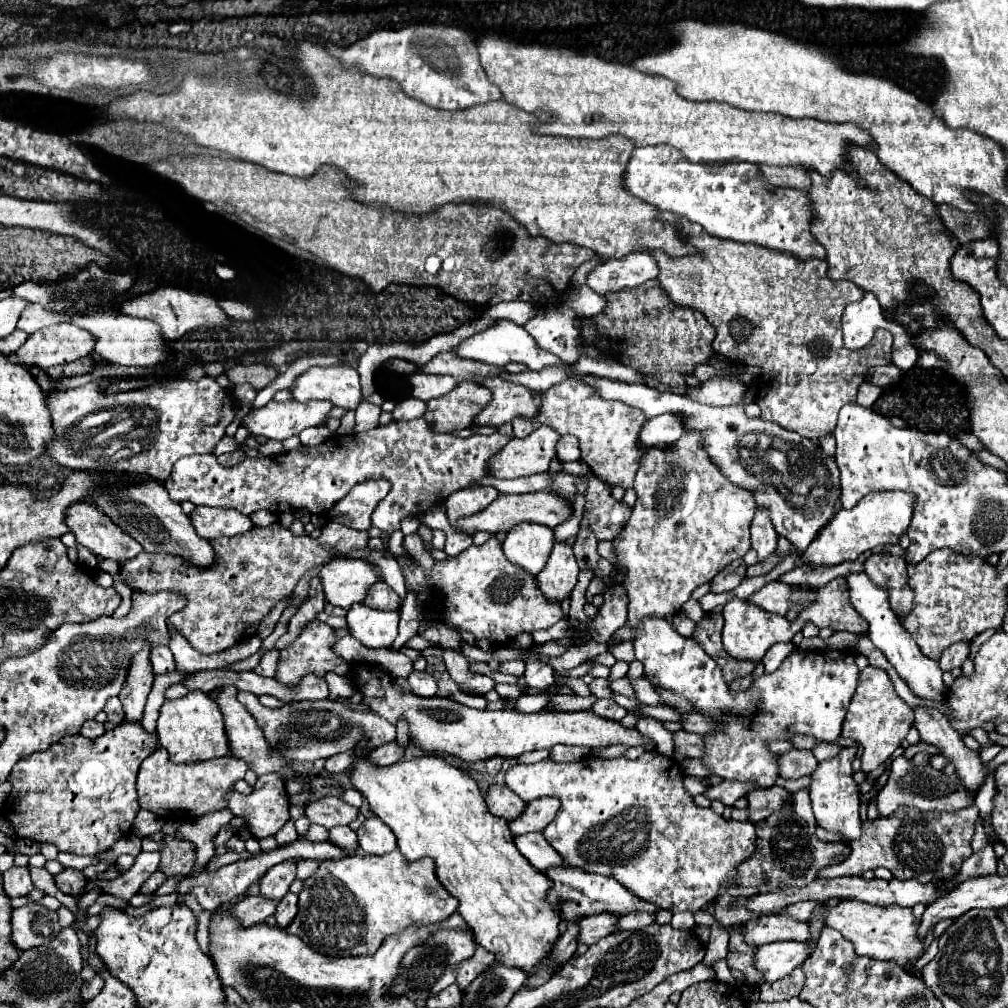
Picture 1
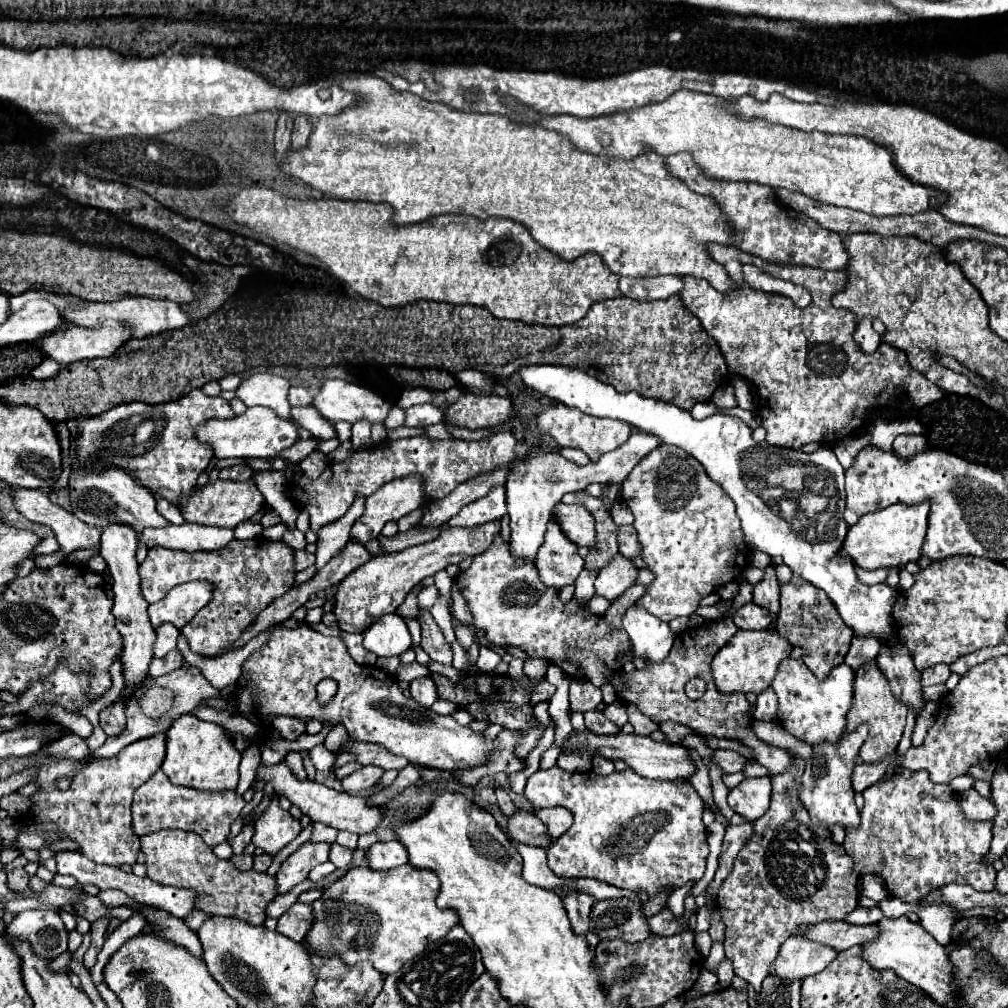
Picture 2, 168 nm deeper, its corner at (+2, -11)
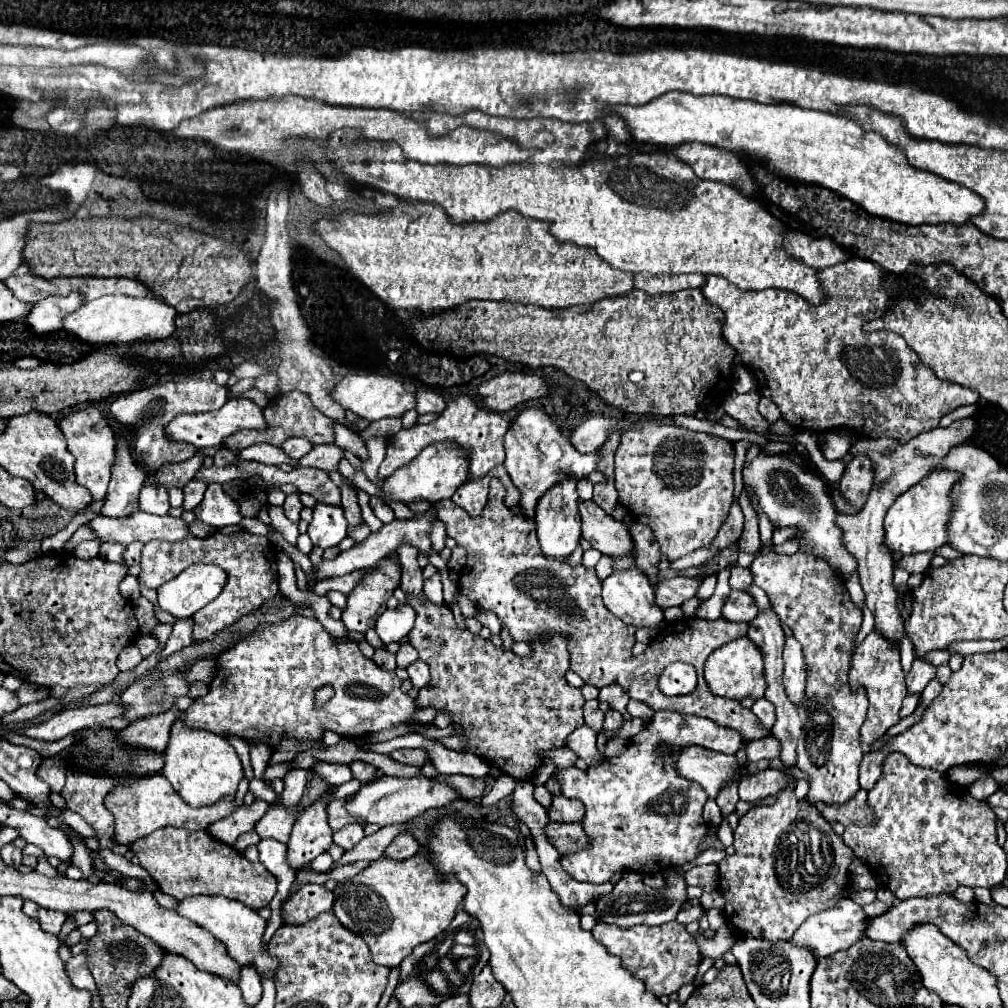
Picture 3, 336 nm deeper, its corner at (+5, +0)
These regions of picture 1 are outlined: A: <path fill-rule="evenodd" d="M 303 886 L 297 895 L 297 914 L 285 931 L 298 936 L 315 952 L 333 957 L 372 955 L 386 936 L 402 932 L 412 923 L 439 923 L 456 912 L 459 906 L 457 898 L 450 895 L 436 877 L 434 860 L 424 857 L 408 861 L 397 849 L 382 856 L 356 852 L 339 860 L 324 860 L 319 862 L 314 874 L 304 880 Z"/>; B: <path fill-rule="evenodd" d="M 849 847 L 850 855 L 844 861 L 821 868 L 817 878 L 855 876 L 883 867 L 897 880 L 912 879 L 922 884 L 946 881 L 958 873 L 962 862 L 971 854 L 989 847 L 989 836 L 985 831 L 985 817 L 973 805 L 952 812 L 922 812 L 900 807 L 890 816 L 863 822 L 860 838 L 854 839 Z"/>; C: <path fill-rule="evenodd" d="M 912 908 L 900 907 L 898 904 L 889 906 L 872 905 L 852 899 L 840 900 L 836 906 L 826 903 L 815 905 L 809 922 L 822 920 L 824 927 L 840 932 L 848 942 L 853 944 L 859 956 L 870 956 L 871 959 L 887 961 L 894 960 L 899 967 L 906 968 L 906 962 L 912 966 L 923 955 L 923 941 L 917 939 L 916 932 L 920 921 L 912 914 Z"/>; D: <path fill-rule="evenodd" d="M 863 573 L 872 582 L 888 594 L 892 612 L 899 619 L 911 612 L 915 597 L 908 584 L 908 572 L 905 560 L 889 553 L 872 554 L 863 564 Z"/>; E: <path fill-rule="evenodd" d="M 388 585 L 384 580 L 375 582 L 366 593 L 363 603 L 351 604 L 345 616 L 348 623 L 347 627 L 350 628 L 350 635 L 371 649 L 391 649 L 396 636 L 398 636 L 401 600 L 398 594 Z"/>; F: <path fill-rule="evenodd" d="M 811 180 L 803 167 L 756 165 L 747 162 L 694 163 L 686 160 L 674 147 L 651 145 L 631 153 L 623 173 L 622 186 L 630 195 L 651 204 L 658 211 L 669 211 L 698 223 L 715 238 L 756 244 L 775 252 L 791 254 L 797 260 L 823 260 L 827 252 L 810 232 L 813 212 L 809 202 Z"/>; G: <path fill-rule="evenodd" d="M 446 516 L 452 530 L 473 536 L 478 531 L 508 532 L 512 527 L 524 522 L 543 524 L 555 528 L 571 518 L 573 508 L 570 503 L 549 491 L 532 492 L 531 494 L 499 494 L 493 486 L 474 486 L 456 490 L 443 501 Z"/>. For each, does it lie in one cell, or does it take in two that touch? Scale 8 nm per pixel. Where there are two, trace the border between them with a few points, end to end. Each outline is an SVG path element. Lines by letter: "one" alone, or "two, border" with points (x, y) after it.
A: one
B: two, border (978, 814), (974, 821), (973, 834), (970, 841), (973, 852)
C: one
D: one
E: two, border (362, 603), (373, 609), (398, 611)
F: two, border (758, 165), (757, 167), (770, 183), (779, 186), (796, 187), (807, 192)
G: two, border (499, 494), (487, 507), (463, 518), (456, 525), (457, 529)

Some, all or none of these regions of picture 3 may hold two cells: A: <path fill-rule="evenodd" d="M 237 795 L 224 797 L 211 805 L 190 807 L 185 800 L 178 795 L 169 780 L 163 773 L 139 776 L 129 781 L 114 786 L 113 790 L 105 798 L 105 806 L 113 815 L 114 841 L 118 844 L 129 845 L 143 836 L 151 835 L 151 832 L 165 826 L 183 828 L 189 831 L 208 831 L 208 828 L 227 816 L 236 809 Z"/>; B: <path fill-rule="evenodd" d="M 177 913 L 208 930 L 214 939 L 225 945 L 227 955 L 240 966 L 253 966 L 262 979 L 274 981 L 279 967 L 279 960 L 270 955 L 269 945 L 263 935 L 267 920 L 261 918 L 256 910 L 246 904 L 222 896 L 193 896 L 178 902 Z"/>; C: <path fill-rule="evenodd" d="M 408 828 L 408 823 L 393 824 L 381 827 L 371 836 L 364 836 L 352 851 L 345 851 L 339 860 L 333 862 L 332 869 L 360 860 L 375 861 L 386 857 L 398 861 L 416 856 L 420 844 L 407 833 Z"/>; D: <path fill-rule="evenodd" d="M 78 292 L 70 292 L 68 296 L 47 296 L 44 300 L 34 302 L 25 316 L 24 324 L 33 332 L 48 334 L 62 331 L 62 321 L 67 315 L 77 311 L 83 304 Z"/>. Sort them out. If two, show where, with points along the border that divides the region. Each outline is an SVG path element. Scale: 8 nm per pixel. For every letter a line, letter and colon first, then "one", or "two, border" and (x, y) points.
A: one
B: one
C: two, border (406, 832), (400, 832), (387, 845), (383, 850), (384, 856)
D: one

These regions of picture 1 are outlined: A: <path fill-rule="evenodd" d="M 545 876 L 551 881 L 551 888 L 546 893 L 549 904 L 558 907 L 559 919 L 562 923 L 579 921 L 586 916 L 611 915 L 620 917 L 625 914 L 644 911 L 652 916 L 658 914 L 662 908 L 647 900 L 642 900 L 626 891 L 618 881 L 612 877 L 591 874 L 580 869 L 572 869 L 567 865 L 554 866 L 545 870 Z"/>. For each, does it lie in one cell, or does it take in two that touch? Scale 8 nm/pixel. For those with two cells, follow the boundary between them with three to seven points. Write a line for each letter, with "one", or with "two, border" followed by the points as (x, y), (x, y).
A: one

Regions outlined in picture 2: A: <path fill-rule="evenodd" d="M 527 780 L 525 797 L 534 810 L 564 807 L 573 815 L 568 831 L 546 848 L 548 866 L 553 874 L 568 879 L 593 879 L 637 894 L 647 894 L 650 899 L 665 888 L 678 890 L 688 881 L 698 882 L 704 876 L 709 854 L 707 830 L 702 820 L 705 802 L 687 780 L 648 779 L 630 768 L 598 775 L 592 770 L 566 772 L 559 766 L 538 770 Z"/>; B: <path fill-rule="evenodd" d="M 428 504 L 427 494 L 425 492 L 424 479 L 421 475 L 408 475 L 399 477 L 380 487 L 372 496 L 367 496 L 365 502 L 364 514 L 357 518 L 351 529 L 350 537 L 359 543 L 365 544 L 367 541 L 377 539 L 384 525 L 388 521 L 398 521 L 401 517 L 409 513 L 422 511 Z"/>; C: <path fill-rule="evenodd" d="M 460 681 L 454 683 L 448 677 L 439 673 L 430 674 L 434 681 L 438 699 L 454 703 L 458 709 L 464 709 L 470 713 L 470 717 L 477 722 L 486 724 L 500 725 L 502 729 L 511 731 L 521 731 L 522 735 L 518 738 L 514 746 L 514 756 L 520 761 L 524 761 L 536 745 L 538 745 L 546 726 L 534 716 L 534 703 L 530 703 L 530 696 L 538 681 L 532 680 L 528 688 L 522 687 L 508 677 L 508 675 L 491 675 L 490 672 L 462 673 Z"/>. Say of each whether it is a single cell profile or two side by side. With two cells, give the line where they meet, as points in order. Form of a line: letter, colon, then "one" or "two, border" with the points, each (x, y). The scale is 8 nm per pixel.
A: one
B: one
C: one

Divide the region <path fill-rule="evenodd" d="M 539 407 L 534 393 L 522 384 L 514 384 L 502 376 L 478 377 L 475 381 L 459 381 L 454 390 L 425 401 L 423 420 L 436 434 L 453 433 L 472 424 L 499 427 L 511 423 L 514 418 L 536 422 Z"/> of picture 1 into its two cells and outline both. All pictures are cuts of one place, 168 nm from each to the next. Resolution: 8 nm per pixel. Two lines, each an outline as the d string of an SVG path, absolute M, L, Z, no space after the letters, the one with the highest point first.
M502 376L478 377L475 381L490 390L491 399L476 414L474 425L499 427L514 418L536 422L540 404L526 386L514 384Z
M459 381L454 390L425 401L423 420L436 434L453 433L470 427L490 399L490 390L476 381Z

